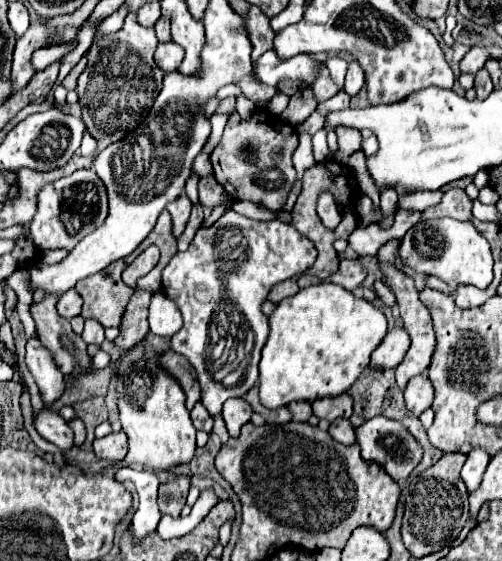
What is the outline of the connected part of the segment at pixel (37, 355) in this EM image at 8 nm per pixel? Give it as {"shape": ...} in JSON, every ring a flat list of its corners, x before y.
{"shape":[[38,336,30,338,26,344,26,366,40,388,42,400,48,404,58,400,64,390,64,376,56,368,52,354,44,346,40,346]]}

